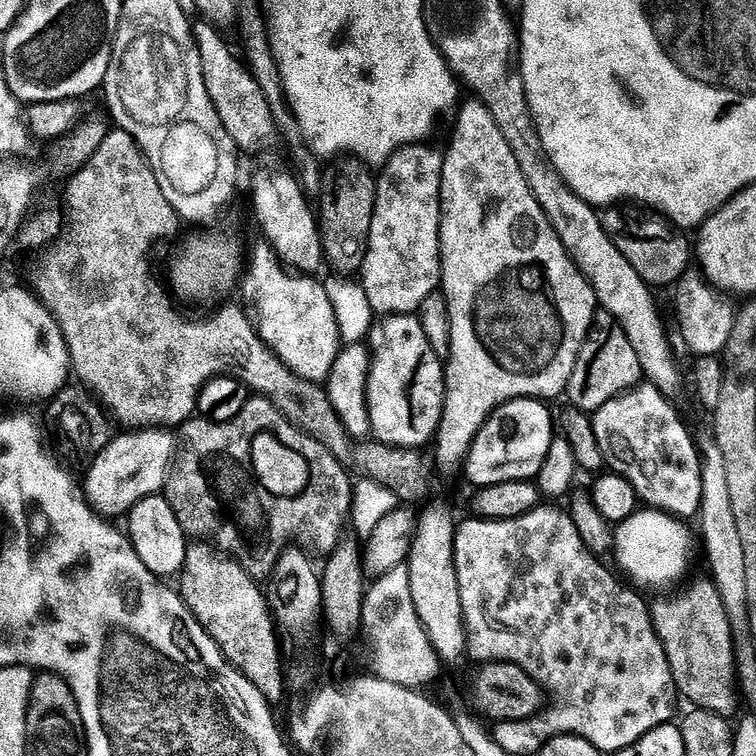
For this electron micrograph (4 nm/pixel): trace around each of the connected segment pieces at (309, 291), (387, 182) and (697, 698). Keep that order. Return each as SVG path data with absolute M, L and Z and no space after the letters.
M300 278L300 300L296 304L257 304L258 335L291 372L311 384L323 385L342 351L339 322L323 283L316 278Z
M409 146L383 165L376 181L376 205L370 224L362 287L372 311L384 318L419 313L428 295L441 287L440 168L443 155L428 146Z
M715 585L692 588L677 600L665 604L653 603L650 608L652 620L658 620L656 632L666 650L670 670L674 674L677 693L700 708L701 713L716 718L729 718L736 712L736 703L742 696L736 693L736 647L732 641L730 622L726 618L726 606L722 606L720 591Z

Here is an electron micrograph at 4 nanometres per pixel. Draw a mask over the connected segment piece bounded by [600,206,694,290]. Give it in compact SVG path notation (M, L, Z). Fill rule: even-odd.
M612 206L605 211L608 213L600 216L600 224L608 240L618 248L623 258L630 262L630 266L641 276L649 289L671 289L683 278L684 272L689 271L691 264L688 263L691 260L693 263L694 260L693 245L690 240L688 244L687 238L684 237L687 235L673 230L667 223L662 222L659 215L635 216L632 212L619 212L620 210L619 207Z

